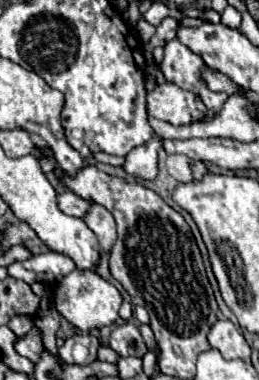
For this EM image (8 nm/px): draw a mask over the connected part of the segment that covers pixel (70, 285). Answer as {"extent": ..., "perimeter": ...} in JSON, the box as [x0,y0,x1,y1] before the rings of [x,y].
{"extent":[52,271,122,331],"perimeter":[[[72,271],[68,277],[64,277],[52,291],[52,303],[58,309],[58,313],[70,321],[74,327],[82,329],[82,331],[90,331],[90,329],[100,329],[106,325],[112,325],[118,319],[118,309],[122,303],[120,291],[108,283],[106,279],[102,279],[96,271]]]}

